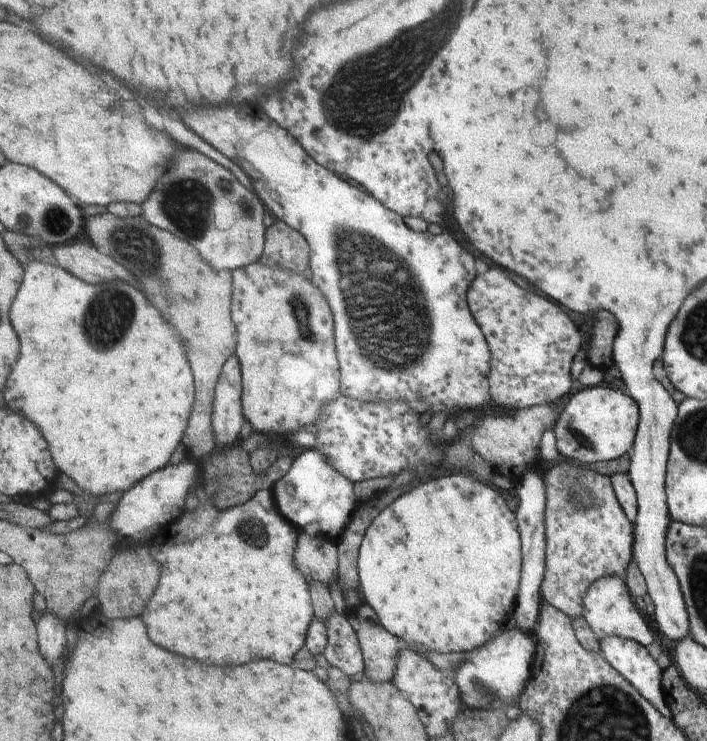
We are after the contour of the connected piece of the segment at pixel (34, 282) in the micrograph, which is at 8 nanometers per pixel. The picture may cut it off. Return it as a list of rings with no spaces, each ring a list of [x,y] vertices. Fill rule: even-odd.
[[[33,261],[25,266],[24,281],[12,304],[10,319],[20,338],[20,357],[5,388],[7,404],[11,411],[19,410],[22,415],[25,414],[26,419],[29,418],[40,428],[48,440],[50,450],[53,451],[57,468],[82,488],[85,494],[103,498],[104,494],[111,492],[125,492],[141,479],[169,464],[175,450],[181,446],[181,442],[184,442],[192,417],[196,404],[196,379],[192,363],[189,362],[184,349],[184,342],[179,339],[177,330],[161,316],[161,312],[145,298],[145,294],[139,292],[139,288],[133,288],[133,285],[125,281],[103,283],[103,286],[92,285],[66,271],[61,265]],[[105,330],[109,330],[111,336],[105,336]]]

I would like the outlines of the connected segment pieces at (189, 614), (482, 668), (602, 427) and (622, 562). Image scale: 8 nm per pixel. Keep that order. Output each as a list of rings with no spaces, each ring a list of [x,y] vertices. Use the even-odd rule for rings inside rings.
[[[209,479],[203,480],[197,488],[194,488],[199,504],[191,513],[185,513],[177,522],[167,525],[161,529],[149,543],[153,558],[160,564],[161,578],[159,590],[153,595],[148,608],[144,610],[142,618],[149,628],[149,636],[157,646],[165,646],[167,650],[173,650],[175,654],[183,654],[187,658],[195,658],[199,662],[209,662],[217,666],[229,666],[229,664],[247,664],[253,660],[263,660],[263,658],[277,661],[284,665],[292,665],[297,652],[306,646],[308,628],[315,619],[316,610],[312,601],[312,591],[304,574],[296,566],[295,556],[300,538],[301,530],[292,522],[289,522],[277,506],[274,493],[270,489],[261,489],[255,496],[242,505],[218,509],[214,504],[214,496],[218,493],[220,486],[217,481]]]
[[[514,628],[506,630],[478,649],[465,652],[466,660],[452,674],[460,686],[463,705],[481,711],[492,711],[515,703],[532,677],[537,645],[535,630],[533,633],[524,633],[524,630]]]
[[[609,384],[583,388],[574,394],[553,428],[560,454],[581,462],[615,460],[631,453],[639,426],[639,405]]]
[[[569,462],[552,463],[545,470],[546,508],[546,571],[542,584],[545,601],[568,614],[572,619],[584,616],[584,600],[590,586],[605,577],[619,577],[624,581],[634,560],[634,524],[624,513],[612,484],[612,477],[584,470]]]

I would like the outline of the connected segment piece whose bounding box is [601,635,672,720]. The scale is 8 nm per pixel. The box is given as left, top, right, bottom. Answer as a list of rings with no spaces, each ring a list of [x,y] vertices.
[[[609,635],[601,639],[602,654],[611,662],[615,670],[624,674],[633,686],[648,699],[665,718],[672,717],[672,711],[664,697],[663,686],[659,686],[662,676],[658,664],[647,654],[645,645],[633,639],[625,639],[619,635]]]

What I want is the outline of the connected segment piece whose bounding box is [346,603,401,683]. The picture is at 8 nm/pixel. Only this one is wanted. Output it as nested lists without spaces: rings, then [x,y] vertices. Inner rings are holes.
[[[370,604],[348,609],[346,614],[360,638],[370,679],[376,683],[390,681],[396,673],[401,640],[381,624]]]

